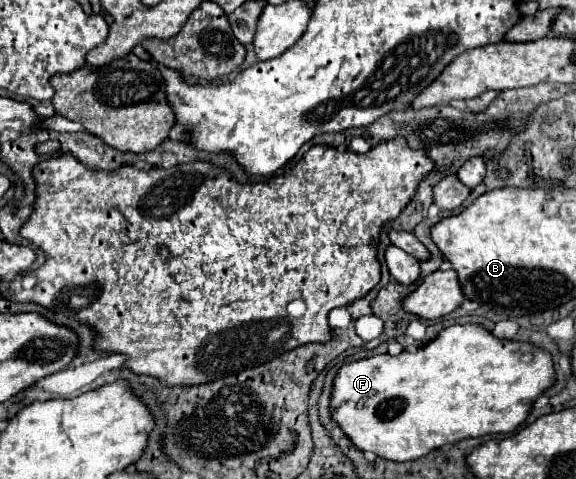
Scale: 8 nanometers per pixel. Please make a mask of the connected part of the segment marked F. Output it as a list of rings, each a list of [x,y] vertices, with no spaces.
[[[476,323],[450,325],[418,351],[404,351],[398,357],[374,355],[344,365],[334,381],[334,421],[362,451],[372,451],[390,461],[410,461],[430,451],[468,437],[516,431],[534,407],[534,401],[556,383],[552,355],[526,341],[498,339]]]

